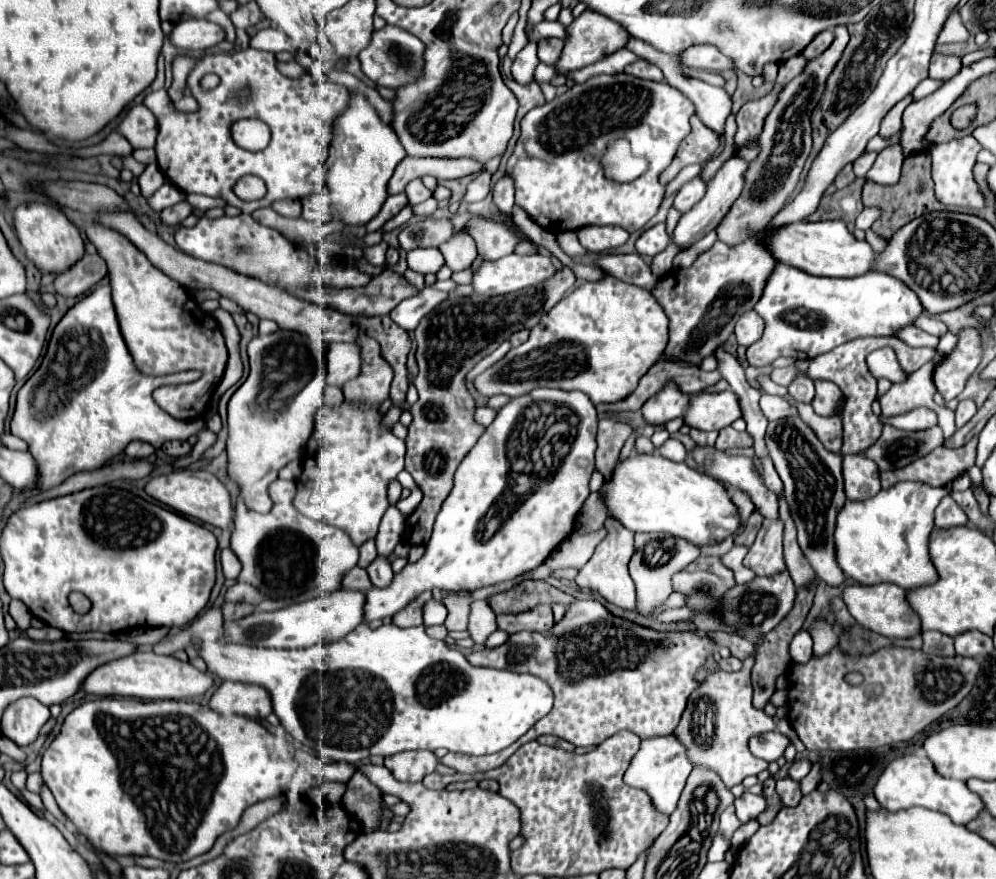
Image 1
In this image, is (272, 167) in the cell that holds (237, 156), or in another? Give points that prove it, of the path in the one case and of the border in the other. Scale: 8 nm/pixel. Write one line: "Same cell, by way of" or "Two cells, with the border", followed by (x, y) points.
Same cell, by way of (256, 161), (272, 175), (276, 168)

